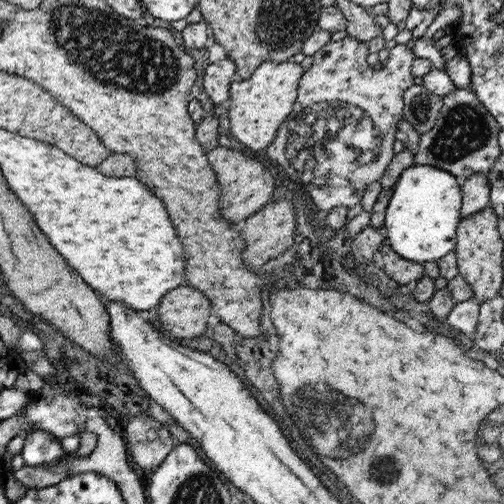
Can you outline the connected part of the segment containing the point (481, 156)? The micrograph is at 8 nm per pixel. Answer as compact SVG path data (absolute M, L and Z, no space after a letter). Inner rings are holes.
M469 87L454 89L442 98L435 124L427 132L419 134L413 164L439 168L460 182L469 175L483 175L488 180L488 170L501 154L497 145L500 129Z

